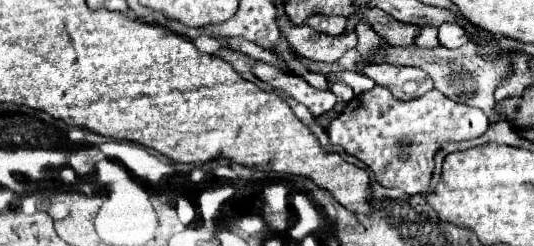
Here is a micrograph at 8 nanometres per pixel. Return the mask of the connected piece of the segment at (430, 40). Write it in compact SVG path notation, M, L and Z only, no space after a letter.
M421 28L419 32L417 32L417 36L415 36L415 44L419 44L419 46L423 46L423 48L435 48L435 46L439 46L439 42L437 42L437 30L435 28Z

